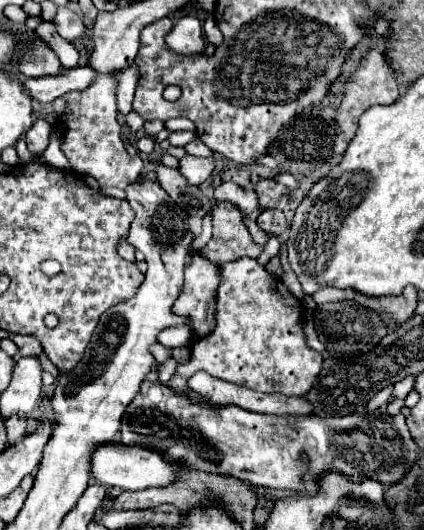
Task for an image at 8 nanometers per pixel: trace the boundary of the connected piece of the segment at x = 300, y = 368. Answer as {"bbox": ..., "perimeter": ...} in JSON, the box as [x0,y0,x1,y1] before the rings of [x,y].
{"bbox":[165,258,323,404],"perimeter":[[[239,258],[235,262],[227,262],[219,268],[219,288],[217,288],[217,308],[215,308],[215,328],[201,338],[199,342],[193,344],[193,352],[191,352],[191,360],[187,364],[177,364],[173,378],[165,384],[171,390],[185,394],[193,404],[207,404],[209,400],[205,400],[203,396],[199,396],[197,392],[193,392],[187,386],[187,380],[197,372],[203,370],[219,380],[225,382],[233,382],[239,386],[247,386],[251,390],[259,390],[259,392],[279,392],[285,396],[305,396],[319,370],[323,364],[323,356],[315,350],[311,350],[305,342],[303,330],[301,330],[301,304],[299,300],[283,286],[283,282],[275,276],[271,276],[261,264],[257,264],[253,258]]]}

